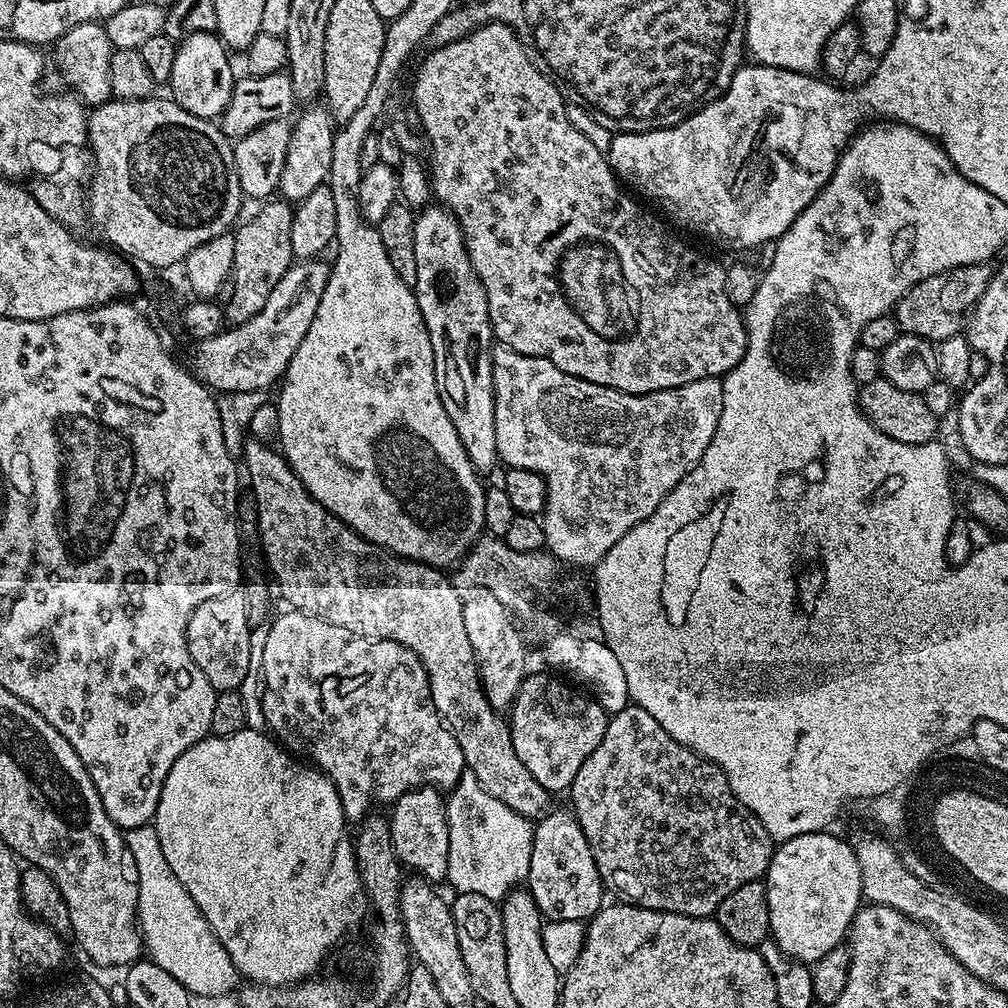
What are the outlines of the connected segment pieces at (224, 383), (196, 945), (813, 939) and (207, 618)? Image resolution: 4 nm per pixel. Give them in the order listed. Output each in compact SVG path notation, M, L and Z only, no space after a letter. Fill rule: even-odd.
M313 258L293 263L292 267L286 270L286 274L278 278L278 286L270 290L270 298L266 298L266 306L262 306L262 310L254 314L250 322L229 327L216 336L199 341L195 345L196 353L192 356L192 364L190 363L196 379L220 394L263 392L270 389L272 383L273 387L283 377L290 358L294 358L294 350L298 350L302 338L306 338L306 330L310 330L310 322L314 322L314 314L318 314L318 302L322 302L322 290L326 290L329 269L329 265L323 264L322 261L323 259Z
M155 827L129 828L123 833L124 847L127 855L136 867L136 885L138 886L138 906L136 907L136 919L140 926L140 934L144 938L144 946L147 955L166 974L174 974L178 982L193 996L224 996L227 992L235 993L238 988L238 973L230 954L226 954L226 946L218 942L210 922L198 910L194 898L190 898L190 890L178 882L174 870L170 870L170 862L166 862L166 854L162 854L162 842L158 842L158 834Z
M828 830L811 832L783 841L773 851L770 866L762 877L770 914L768 931L771 939L786 955L809 966L822 958L822 954L830 954L830 950L845 943L856 911L862 907L862 874L858 870L858 858L847 839L839 840L830 833Z
M240 590L218 594L218 598L206 598L194 614L186 630L186 642L194 666L206 674L206 682L217 692L235 692L250 670L250 630L252 625L247 620L247 606Z

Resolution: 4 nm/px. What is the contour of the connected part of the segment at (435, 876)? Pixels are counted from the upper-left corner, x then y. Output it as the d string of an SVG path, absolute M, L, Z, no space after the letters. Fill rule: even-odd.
M425 786L402 794L391 805L390 823L394 850L401 865L405 869L412 868L408 870L433 882L439 882L440 879L443 881L448 875L447 852L450 850L450 834L447 828L446 800L441 789Z

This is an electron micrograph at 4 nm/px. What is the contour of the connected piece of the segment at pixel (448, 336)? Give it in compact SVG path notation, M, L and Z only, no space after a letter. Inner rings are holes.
M439 205L425 207L417 216L414 226L414 263L418 266L418 278L414 285L418 310L422 310L422 318L426 322L426 330L430 334L430 346L434 350L434 374L438 382L438 394L442 398L442 406L446 406L446 414L450 414L450 422L454 422L454 430L458 430L458 438L462 438L462 446L466 446L466 458L474 466L474 470L481 474L487 474L495 464L498 464L498 442L494 438L494 378L492 377L492 347L494 337L492 335L492 323L490 322L490 306L486 306L486 290L474 270L474 266L468 257L468 251L464 245L464 235L458 226L457 220L451 212Z

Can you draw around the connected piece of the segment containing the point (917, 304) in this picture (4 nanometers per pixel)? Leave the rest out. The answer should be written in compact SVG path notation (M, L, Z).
M987 263L971 264L942 271L916 283L898 301L892 312L901 333L922 337L934 344L957 335L963 329L968 313L985 293L991 273L991 267Z

